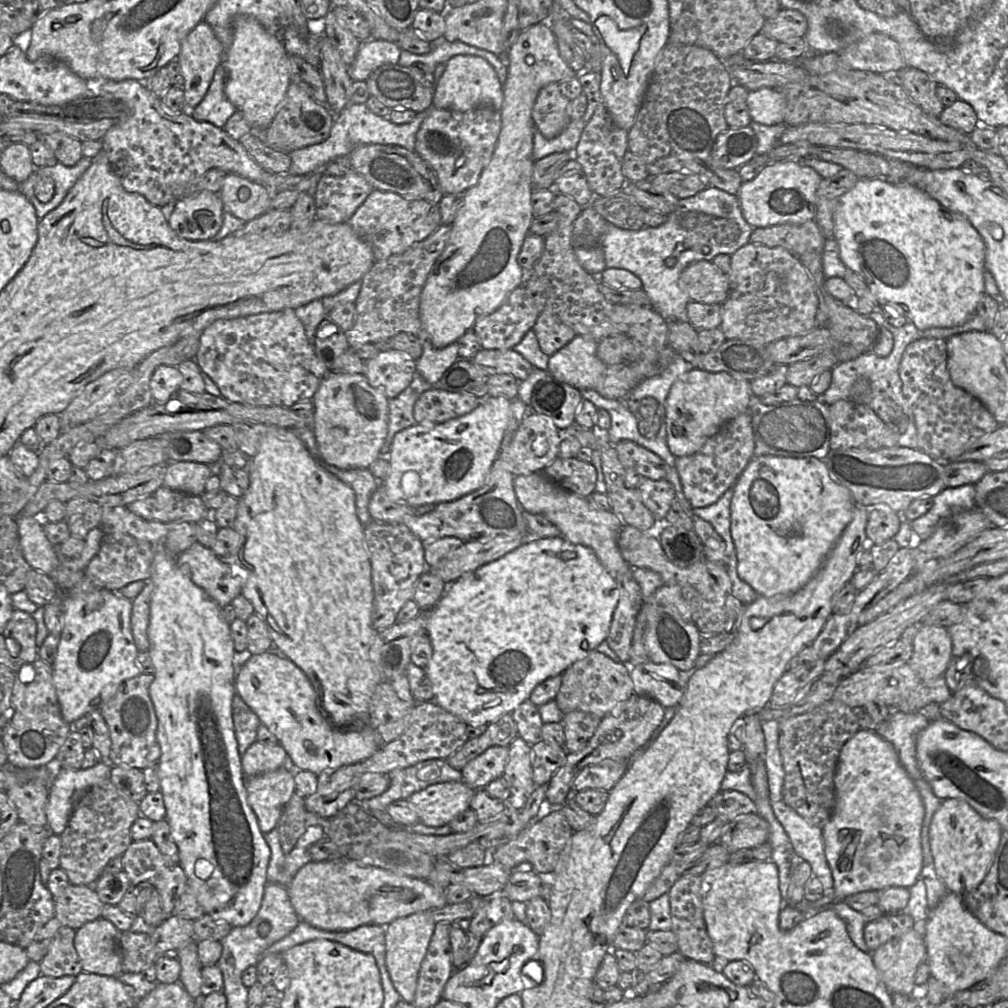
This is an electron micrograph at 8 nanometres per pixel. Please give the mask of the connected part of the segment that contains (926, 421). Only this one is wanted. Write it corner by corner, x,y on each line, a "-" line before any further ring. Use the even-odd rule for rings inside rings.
921,338
905,349
899,365
903,394
914,415
921,451
935,461
953,461
983,435
999,424
988,409
974,396
956,387
947,368
947,342
944,339

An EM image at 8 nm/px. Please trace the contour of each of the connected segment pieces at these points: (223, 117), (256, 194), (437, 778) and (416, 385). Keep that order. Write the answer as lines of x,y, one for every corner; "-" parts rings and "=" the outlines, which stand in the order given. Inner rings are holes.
223,65
215,70
212,82
203,100
189,114
196,121
206,121
221,129
237,111
225,95
226,72
=
227,173
218,192
224,210
244,222
270,209
273,193
263,184
238,174
=
426,760
413,766
395,769
388,775
390,785
385,792
373,798
356,801
367,813
385,812
393,802
408,799
426,787
443,782
462,781
461,771
453,768
446,760
=
416,371
410,385
398,396
389,399
388,433
380,450
381,457
387,457
390,453
394,436
399,431
417,423
413,415
414,405
420,395
432,387
433,385

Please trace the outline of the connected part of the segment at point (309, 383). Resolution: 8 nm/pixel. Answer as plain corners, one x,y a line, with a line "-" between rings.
292,308
213,322
201,333
195,361
217,385
224,399
248,406
290,407
312,400
322,381
331,372
317,357
313,343
309,341
302,322

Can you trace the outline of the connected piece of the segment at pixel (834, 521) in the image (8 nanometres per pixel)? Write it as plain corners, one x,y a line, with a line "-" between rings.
754,457
734,485
731,501
731,536
737,555
737,574
758,596
773,598
803,588
838,542
852,519
855,506
851,492
837,484
823,460
814,457

